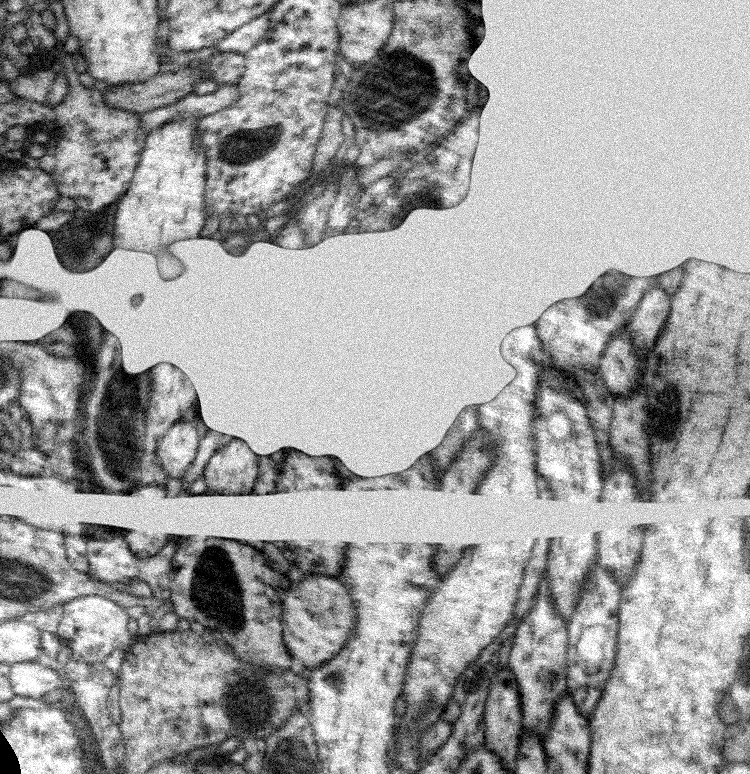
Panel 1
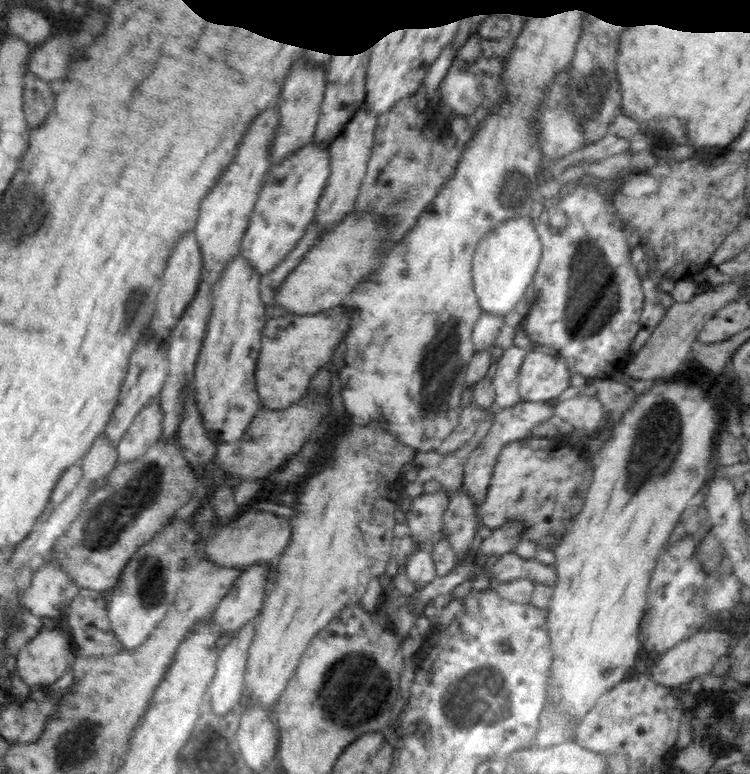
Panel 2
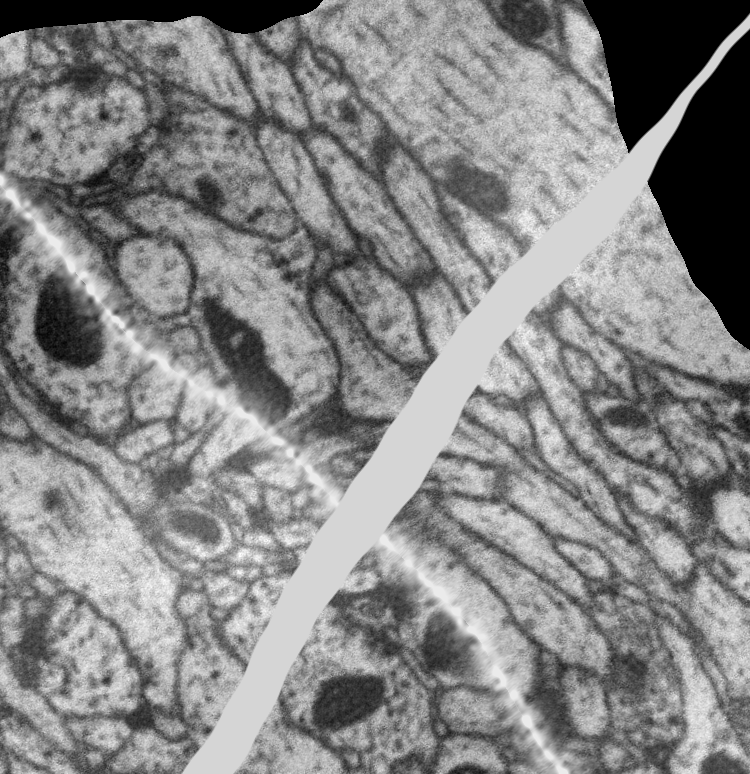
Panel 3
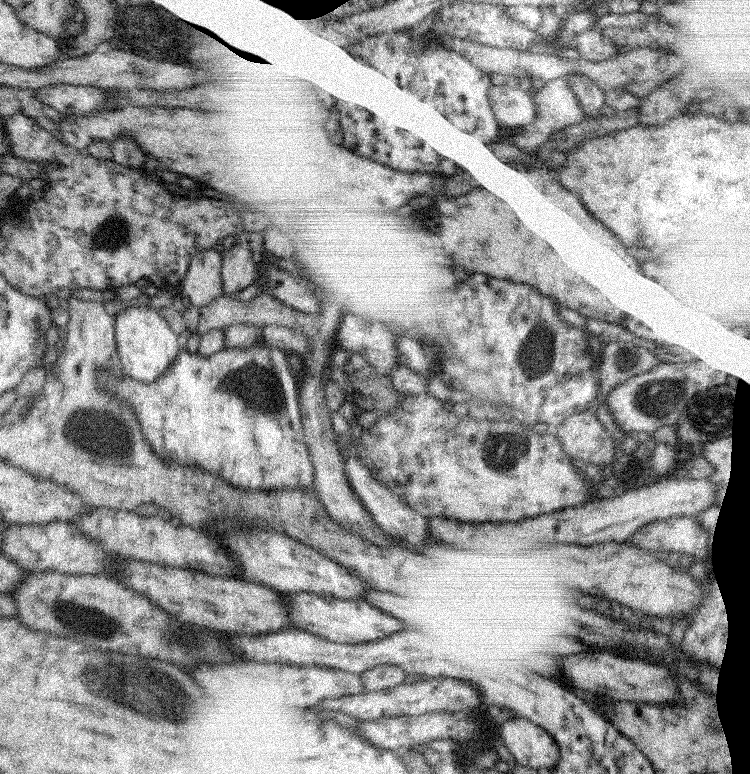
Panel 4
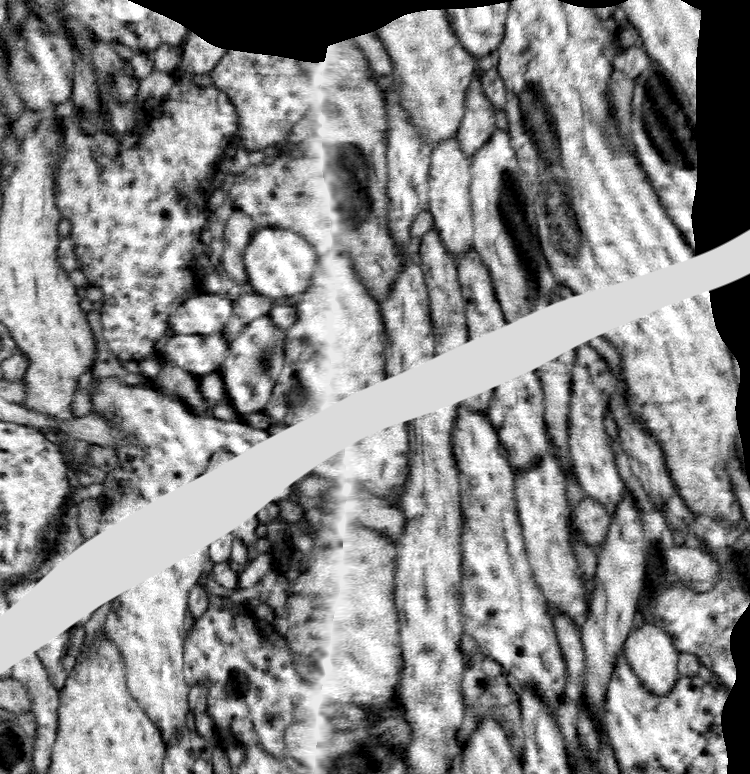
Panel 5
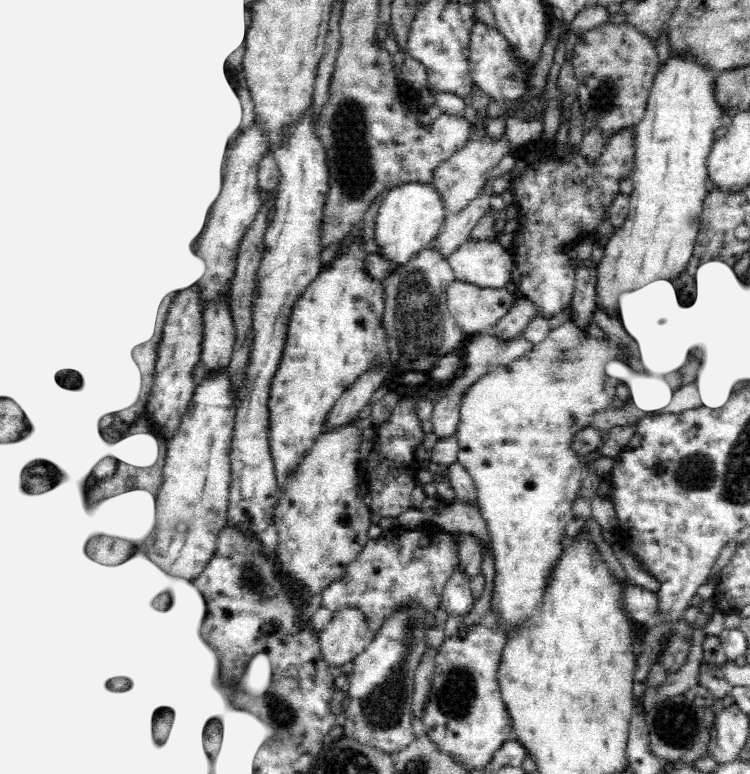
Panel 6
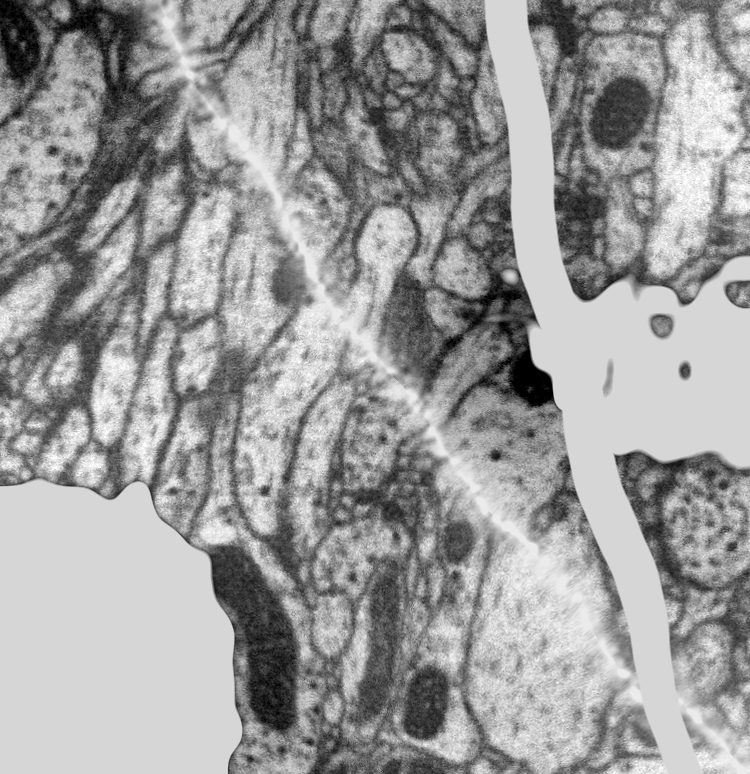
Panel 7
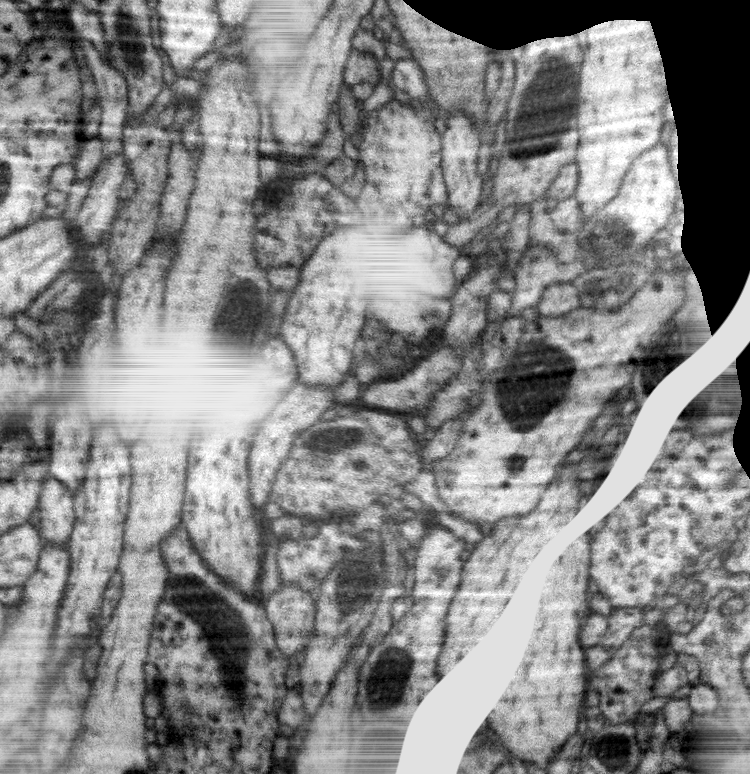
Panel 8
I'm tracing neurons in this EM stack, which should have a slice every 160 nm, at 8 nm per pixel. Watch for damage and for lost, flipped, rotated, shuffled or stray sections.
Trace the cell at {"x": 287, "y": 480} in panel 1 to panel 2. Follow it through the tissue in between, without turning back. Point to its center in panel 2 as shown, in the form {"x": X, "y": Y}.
{"x": 485, "y": 330}

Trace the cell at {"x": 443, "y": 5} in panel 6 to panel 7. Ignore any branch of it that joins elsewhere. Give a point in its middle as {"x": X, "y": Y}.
{"x": 407, "y": 53}

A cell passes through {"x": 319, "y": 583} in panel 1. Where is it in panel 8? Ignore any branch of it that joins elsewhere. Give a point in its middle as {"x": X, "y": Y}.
{"x": 326, "y": 310}

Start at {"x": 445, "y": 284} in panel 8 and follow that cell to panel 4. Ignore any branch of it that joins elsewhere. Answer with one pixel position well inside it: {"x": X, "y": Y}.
{"x": 203, "y": 281}

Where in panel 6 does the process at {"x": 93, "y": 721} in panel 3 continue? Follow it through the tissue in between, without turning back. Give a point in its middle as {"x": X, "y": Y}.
{"x": 640, "y": 605}

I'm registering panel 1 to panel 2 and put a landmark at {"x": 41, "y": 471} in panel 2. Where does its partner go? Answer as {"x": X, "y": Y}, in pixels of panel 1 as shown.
{"x": 711, "y": 273}

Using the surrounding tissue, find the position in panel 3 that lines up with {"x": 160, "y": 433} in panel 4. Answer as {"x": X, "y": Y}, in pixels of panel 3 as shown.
{"x": 253, "y": 266}

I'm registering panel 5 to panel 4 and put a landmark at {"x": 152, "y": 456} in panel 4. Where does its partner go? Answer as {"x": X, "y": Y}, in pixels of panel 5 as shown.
{"x": 362, "y": 244}

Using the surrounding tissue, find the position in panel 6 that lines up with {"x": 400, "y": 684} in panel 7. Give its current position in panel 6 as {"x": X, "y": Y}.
{"x": 427, "y": 665}

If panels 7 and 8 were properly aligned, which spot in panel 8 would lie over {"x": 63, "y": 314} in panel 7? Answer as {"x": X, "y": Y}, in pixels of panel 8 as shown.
{"x": 24, "y": 308}

